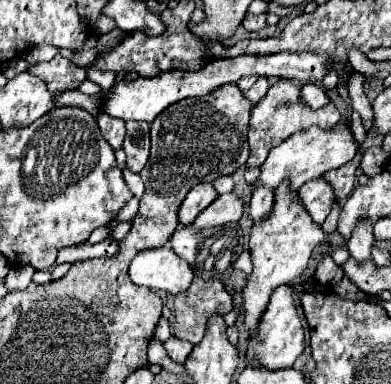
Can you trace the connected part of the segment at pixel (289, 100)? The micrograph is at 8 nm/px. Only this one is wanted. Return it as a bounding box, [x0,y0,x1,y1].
[247,80,341,168]

